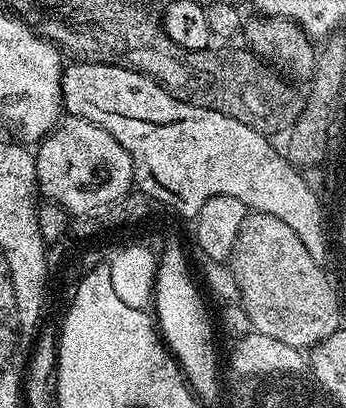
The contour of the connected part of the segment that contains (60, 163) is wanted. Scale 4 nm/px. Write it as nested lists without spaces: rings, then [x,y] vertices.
[[[64,116],[46,137],[39,141],[35,154],[35,170],[37,171],[37,189],[46,200],[65,207],[72,215],[89,213],[106,204],[112,204],[132,192],[135,176],[133,163],[129,159],[129,151],[109,135],[97,123],[89,123],[89,119]]]

